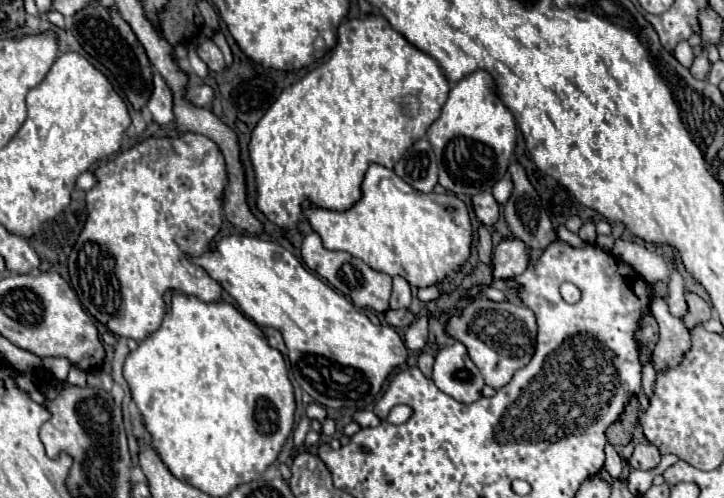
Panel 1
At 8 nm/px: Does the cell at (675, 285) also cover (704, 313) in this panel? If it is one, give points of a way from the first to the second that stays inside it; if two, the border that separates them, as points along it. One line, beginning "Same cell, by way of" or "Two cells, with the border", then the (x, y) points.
Two cells, with the border (683, 320), (683, 318), (689, 313), (688, 302), (686, 299), (687, 292)

